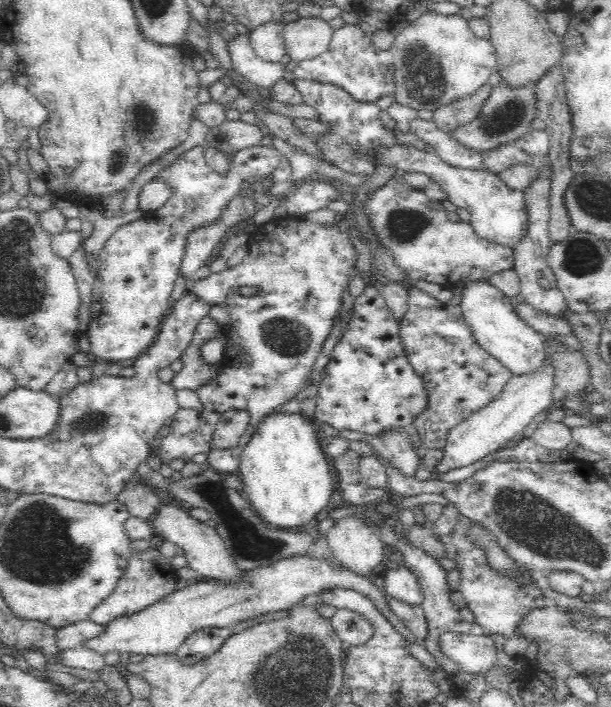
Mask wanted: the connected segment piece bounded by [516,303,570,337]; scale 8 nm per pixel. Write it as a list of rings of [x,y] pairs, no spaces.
[[[516,303],[516,309],[521,319],[544,337],[570,333],[570,327],[562,316],[554,316],[549,312],[536,310],[526,303]]]

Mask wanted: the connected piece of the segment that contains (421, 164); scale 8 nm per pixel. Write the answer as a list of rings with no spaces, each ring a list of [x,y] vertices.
[[[338,138],[335,146],[350,153],[354,160],[370,161],[374,168],[387,166],[402,172],[422,172],[430,180],[434,180],[444,191],[452,204],[460,208],[466,208],[471,213],[469,223],[478,236],[496,242],[500,245],[509,246],[519,238],[526,226],[526,214],[523,212],[523,192],[511,190],[501,179],[484,171],[473,171],[450,166],[444,162],[436,152],[420,150],[418,147],[396,142],[383,143],[380,146],[372,144],[364,145],[361,142],[353,142],[353,139]]]

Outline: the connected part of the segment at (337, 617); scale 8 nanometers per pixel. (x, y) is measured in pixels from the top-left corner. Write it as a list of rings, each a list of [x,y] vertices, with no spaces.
[[[339,608],[331,619],[344,646],[356,647],[372,638],[370,621],[353,610]]]

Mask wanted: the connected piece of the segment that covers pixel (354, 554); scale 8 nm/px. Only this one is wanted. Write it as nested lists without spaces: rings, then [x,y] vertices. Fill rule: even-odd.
[[[361,516],[346,517],[336,523],[335,526],[328,531],[327,545],[331,550],[333,558],[336,558],[342,566],[356,573],[360,577],[371,581],[374,577],[374,570],[382,564],[382,560],[388,555],[384,555],[384,544],[376,534],[370,524],[368,524]]]

